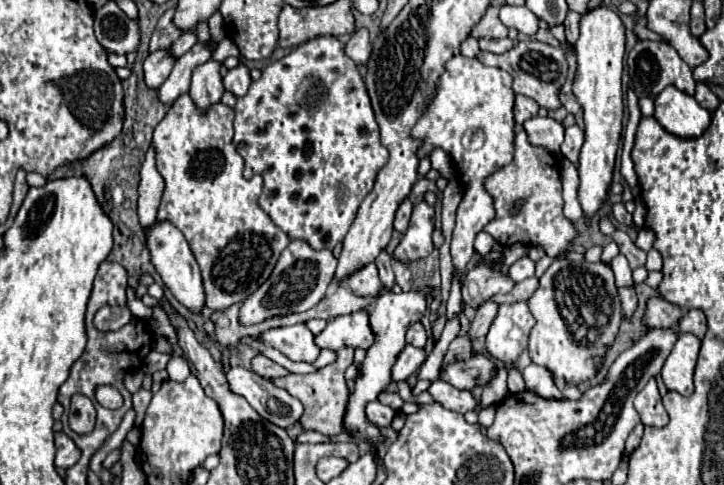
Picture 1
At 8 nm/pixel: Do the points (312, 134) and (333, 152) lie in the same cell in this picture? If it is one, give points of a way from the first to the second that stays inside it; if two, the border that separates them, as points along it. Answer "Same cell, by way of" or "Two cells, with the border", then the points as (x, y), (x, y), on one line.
Same cell, by way of (327, 140), (332, 150)

